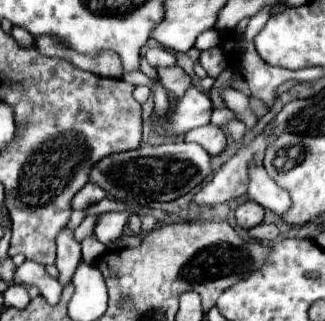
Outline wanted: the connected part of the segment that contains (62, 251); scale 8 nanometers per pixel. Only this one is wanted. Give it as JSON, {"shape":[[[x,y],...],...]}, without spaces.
{"shape":[[[63,228],[61,234],[57,234],[55,242],[57,242],[57,262],[55,262],[55,266],[59,268],[61,284],[67,284],[71,280],[77,264],[81,262],[81,244],[73,238],[71,228]]]}

